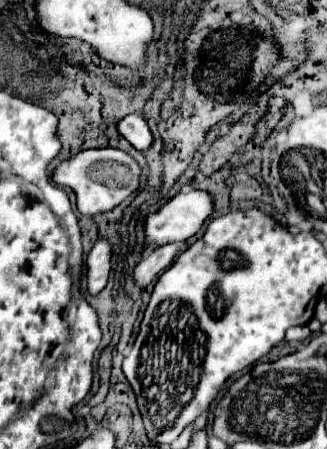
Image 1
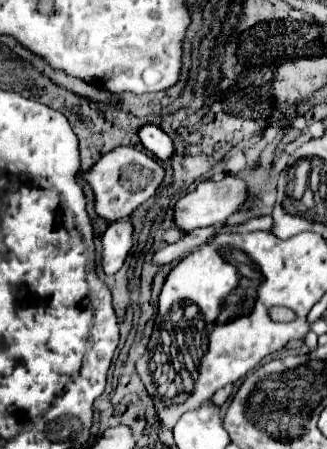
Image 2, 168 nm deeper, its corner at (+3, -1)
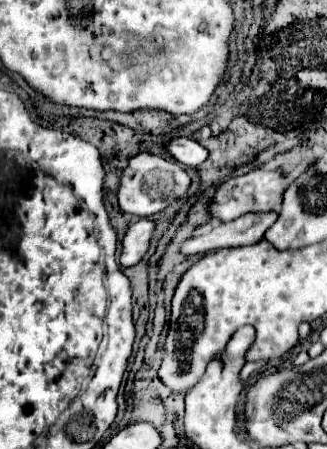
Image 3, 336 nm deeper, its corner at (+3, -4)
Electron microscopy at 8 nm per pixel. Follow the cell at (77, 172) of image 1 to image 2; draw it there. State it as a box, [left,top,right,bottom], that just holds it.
[86,148,164,222]

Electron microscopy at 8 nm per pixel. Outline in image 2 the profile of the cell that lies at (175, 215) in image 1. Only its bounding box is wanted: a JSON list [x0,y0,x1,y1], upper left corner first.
[174,174,248,232]

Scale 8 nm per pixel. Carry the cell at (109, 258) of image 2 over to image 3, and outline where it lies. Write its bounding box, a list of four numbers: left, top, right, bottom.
[120,219,154,267]

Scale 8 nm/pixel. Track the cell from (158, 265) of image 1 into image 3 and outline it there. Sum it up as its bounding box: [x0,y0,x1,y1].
[180,213,278,255]

